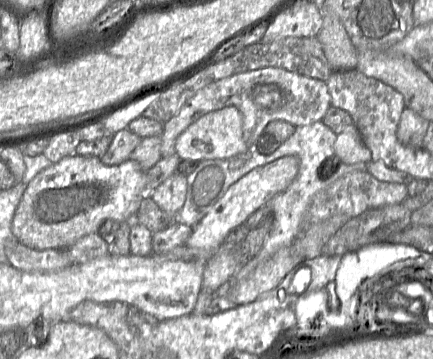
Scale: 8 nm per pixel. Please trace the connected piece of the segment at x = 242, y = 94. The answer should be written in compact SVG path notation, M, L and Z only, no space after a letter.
M266 67L239 73L199 90L169 121L163 124L161 133L161 156L169 157L175 153L178 136L193 122L213 111L225 107L237 108L243 117L243 137L248 149L254 151L254 144L266 125L271 121L286 121L302 126L320 121L331 105L331 96L324 81L305 77L285 69Z

